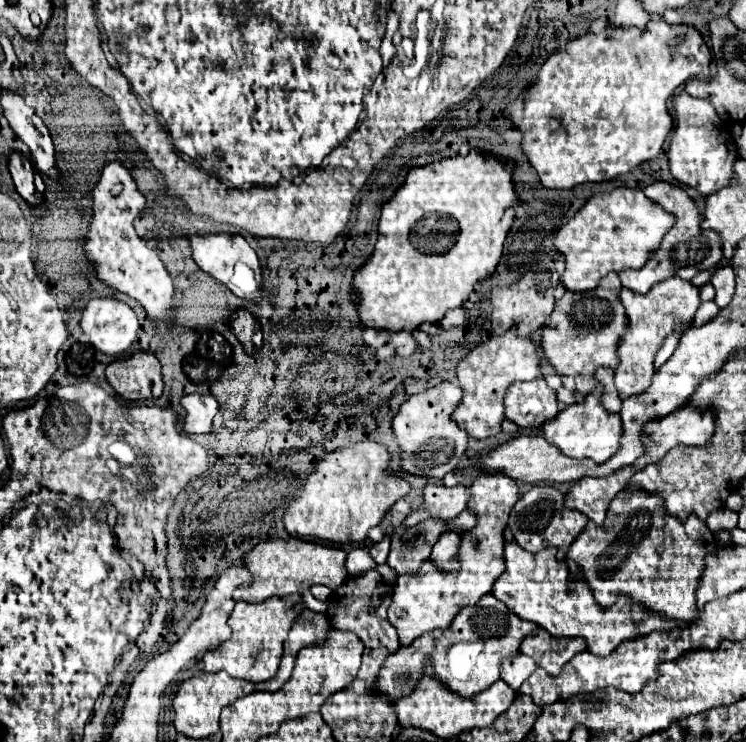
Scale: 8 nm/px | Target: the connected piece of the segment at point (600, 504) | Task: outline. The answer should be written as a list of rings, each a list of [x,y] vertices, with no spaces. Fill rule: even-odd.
[[[584,477],[580,479],[572,491],[566,495],[566,505],[570,509],[578,509],[582,513],[586,513],[596,525],[600,525],[606,517],[608,511],[608,493],[602,493],[602,489],[598,489],[598,481]]]

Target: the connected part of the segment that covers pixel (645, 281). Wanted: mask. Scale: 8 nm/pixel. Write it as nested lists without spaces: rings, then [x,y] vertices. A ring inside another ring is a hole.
[[[656,181],[656,183],[648,185],[644,189],[644,193],[652,201],[656,201],[658,205],[664,205],[664,209],[674,213],[676,215],[676,225],[670,229],[670,233],[666,233],[664,245],[652,255],[652,261],[648,261],[648,265],[644,265],[638,271],[626,269],[624,273],[620,273],[620,281],[626,289],[630,289],[634,293],[648,293],[654,283],[664,281],[664,279],[674,277],[674,275],[690,281],[696,273],[700,273],[704,269],[712,269],[722,259],[722,239],[720,239],[720,235],[716,231],[706,231],[706,229],[700,227],[702,221],[704,221],[704,215],[698,211],[698,205],[694,203],[694,199],[682,187],[676,187],[676,185],[666,183],[666,181]]]

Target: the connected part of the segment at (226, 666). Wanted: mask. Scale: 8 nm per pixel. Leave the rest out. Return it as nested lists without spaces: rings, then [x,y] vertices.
[[[294,593],[288,597],[268,597],[262,603],[246,603],[236,601],[236,607],[228,619],[228,625],[232,627],[232,637],[224,641],[218,649],[208,651],[204,655],[204,671],[216,673],[226,671],[230,677],[246,679],[250,683],[268,681],[276,675],[282,659],[282,643],[294,625],[294,621],[300,617],[300,613],[306,609],[302,595]]]

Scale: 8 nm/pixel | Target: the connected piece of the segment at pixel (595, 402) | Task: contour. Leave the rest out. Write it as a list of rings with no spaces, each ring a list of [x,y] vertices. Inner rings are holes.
[[[598,397],[584,399],[582,403],[572,403],[562,409],[552,421],[544,423],[544,437],[548,443],[562,449],[564,455],[582,459],[590,457],[596,463],[608,461],[620,447],[620,439],[624,435],[624,427],[618,413],[608,413]]]

